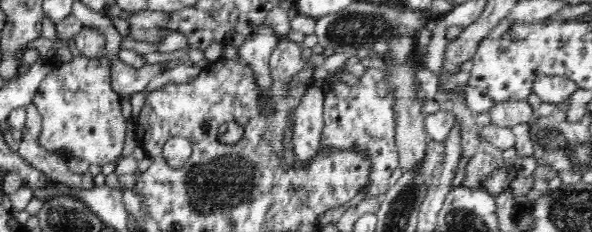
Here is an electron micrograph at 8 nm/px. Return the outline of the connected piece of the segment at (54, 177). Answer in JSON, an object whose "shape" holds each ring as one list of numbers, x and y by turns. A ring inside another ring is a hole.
{"shape":[[24,137,19,142,18,155,34,166,39,172,51,179,52,183,62,183,70,188,90,189,94,185,94,176,90,172,78,174,66,166,67,157,54,154,38,145,35,139]]}

